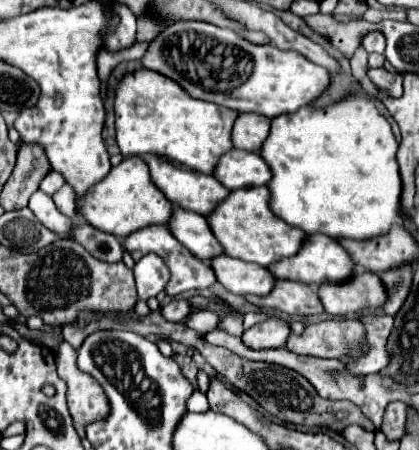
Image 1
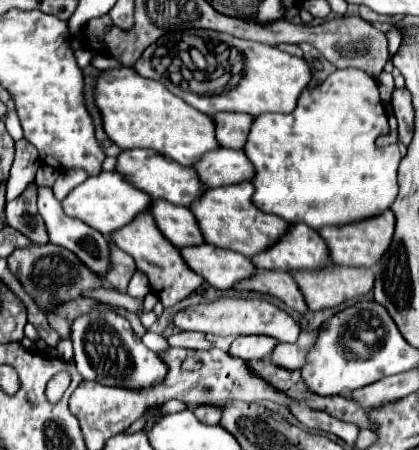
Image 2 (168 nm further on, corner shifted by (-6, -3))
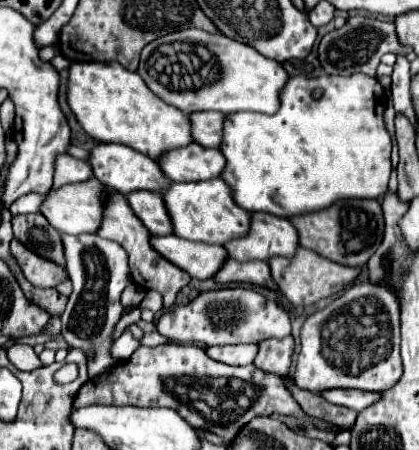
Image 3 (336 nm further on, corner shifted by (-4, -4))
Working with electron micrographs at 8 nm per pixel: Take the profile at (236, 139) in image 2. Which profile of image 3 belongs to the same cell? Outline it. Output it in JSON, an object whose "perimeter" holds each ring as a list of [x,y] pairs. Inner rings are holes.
{"perimeter":[[[217,111],[191,113],[189,123],[193,129],[193,141],[195,143],[199,143],[203,147],[219,147],[223,113],[217,113]]]}

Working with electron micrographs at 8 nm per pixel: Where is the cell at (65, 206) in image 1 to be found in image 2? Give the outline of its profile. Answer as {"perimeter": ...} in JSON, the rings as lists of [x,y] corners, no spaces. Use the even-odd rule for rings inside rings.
{"perimeter":[[[65,170],[65,172],[61,172],[61,176],[57,178],[57,182],[53,186],[55,198],[59,202],[63,202],[65,196],[67,196],[67,192],[71,192],[75,186],[79,186],[85,178],[87,178],[85,170]]]}

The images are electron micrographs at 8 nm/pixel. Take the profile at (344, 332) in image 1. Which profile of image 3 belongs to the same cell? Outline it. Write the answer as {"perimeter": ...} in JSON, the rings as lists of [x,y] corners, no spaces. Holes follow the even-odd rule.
{"perimeter":[[[293,337],[285,339],[265,339],[259,343],[259,353],[253,359],[253,365],[265,373],[285,377],[289,373],[293,355]]]}

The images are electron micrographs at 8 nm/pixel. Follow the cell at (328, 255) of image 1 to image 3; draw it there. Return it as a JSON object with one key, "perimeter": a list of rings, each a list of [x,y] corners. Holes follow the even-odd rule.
{"perimeter":[[[253,213],[253,229],[249,229],[249,237],[239,237],[223,247],[229,257],[235,257],[237,261],[269,261],[269,257],[277,255],[293,257],[299,241],[297,231],[289,221],[269,217],[269,213]]]}

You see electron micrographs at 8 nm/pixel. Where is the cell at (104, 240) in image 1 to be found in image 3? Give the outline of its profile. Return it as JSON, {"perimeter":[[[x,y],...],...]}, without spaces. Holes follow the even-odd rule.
{"perimeter":[[[129,285],[129,287],[125,287],[125,291],[121,295],[121,303],[123,303],[123,307],[137,307],[143,301],[143,297],[145,297],[145,291],[141,287]]]}

